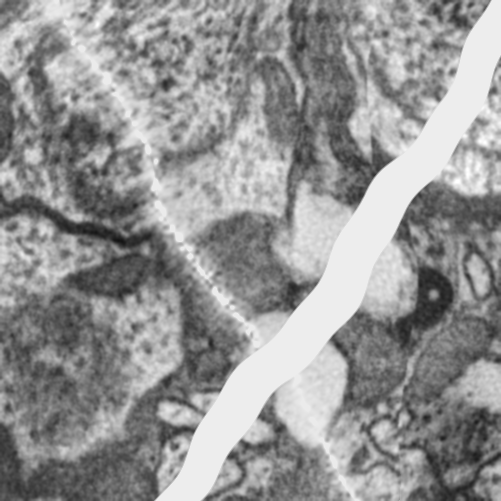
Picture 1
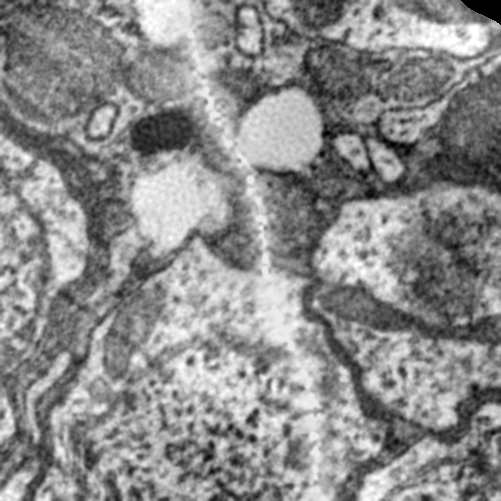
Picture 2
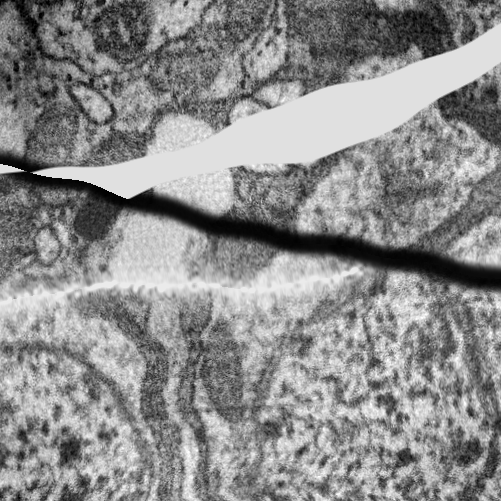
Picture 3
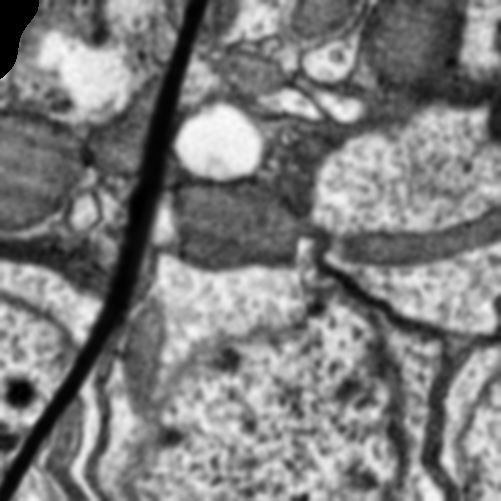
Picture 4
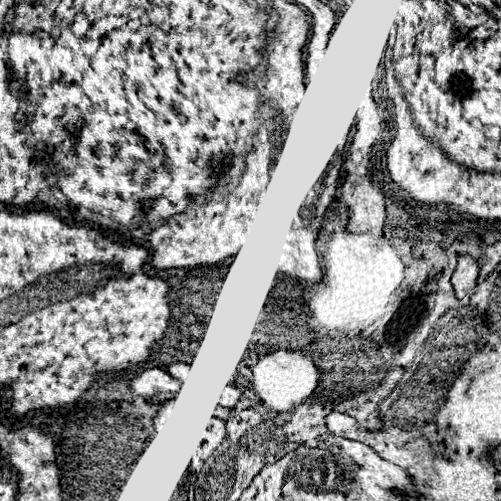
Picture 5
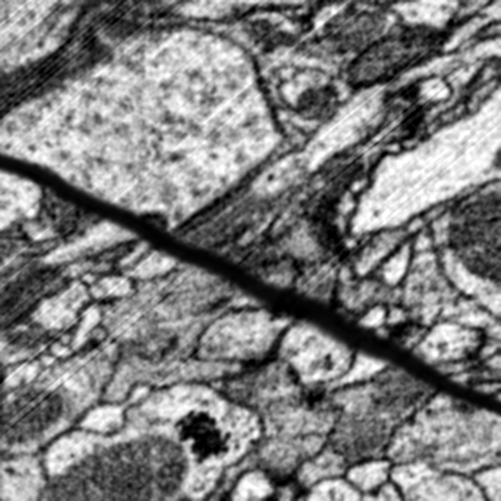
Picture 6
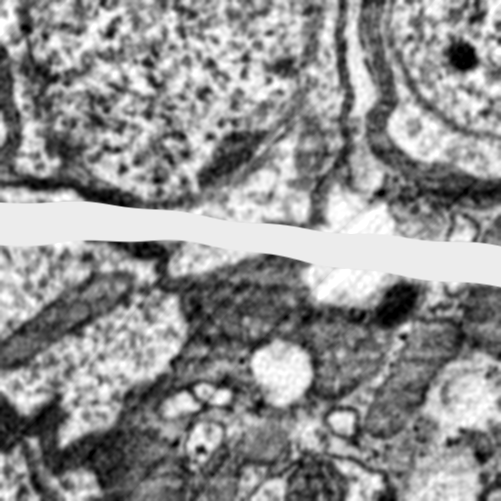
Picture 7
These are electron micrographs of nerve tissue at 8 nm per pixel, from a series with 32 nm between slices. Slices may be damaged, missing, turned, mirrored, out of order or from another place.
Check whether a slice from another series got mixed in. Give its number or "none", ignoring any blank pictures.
6

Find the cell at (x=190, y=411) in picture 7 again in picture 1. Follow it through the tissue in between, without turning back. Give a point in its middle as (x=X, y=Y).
(x=179, y=415)

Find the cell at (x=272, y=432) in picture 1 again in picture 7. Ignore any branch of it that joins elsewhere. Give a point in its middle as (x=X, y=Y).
(x=212, y=395)

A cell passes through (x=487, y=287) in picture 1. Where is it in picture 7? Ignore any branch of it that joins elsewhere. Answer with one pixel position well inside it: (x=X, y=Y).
(x=465, y=232)

